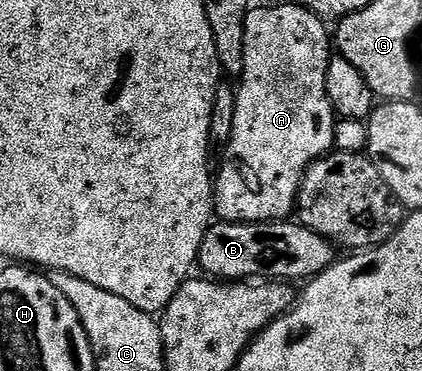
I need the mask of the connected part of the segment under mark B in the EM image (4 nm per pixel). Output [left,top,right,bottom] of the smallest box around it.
[198,219,337,283]

